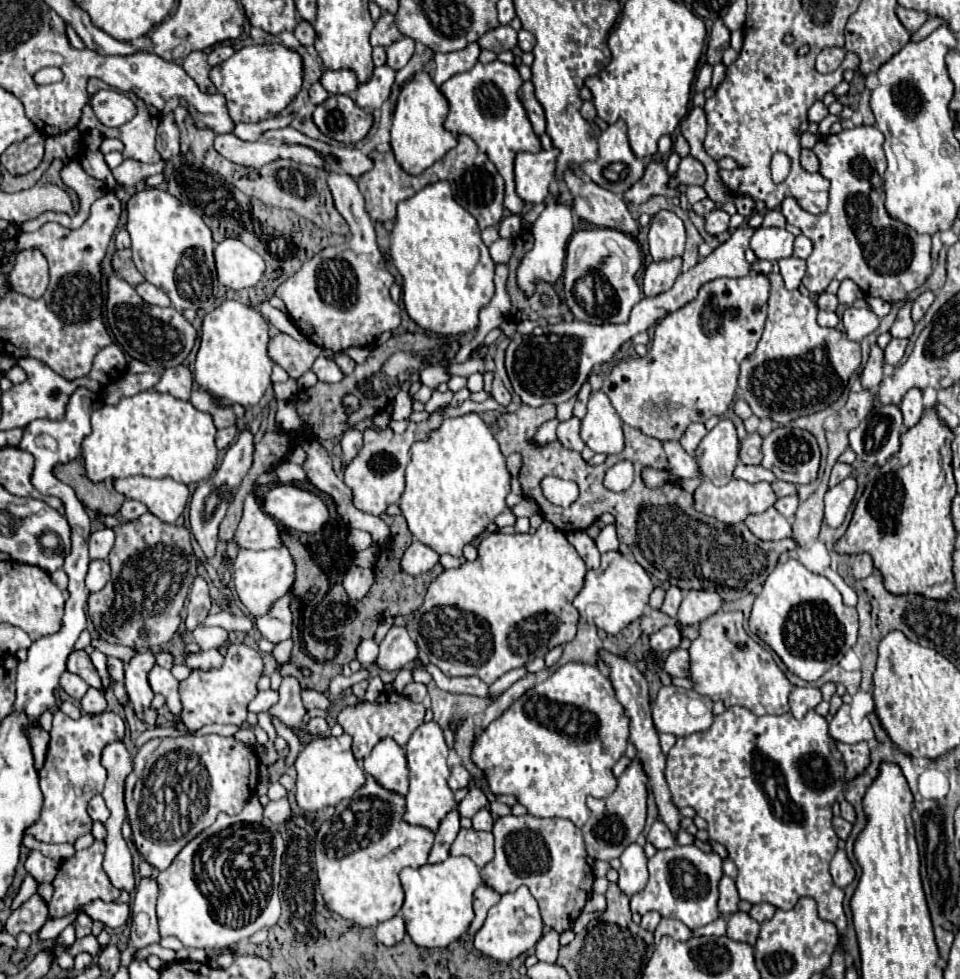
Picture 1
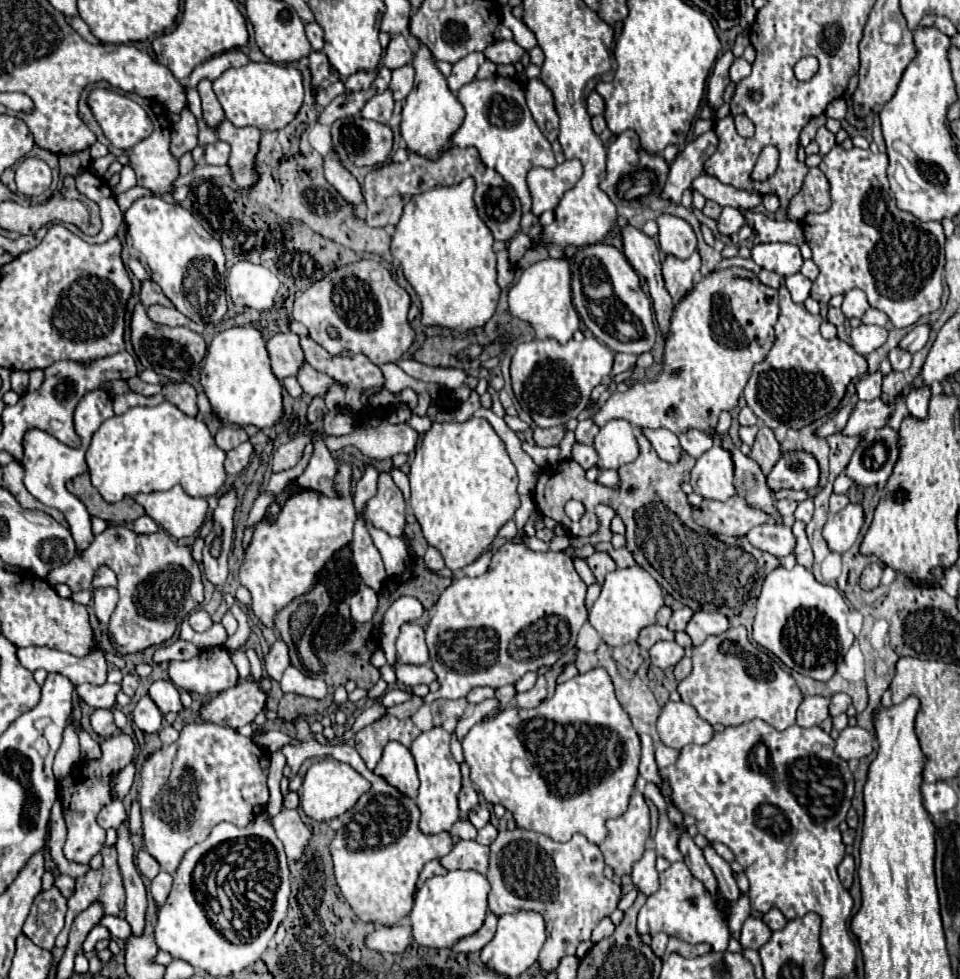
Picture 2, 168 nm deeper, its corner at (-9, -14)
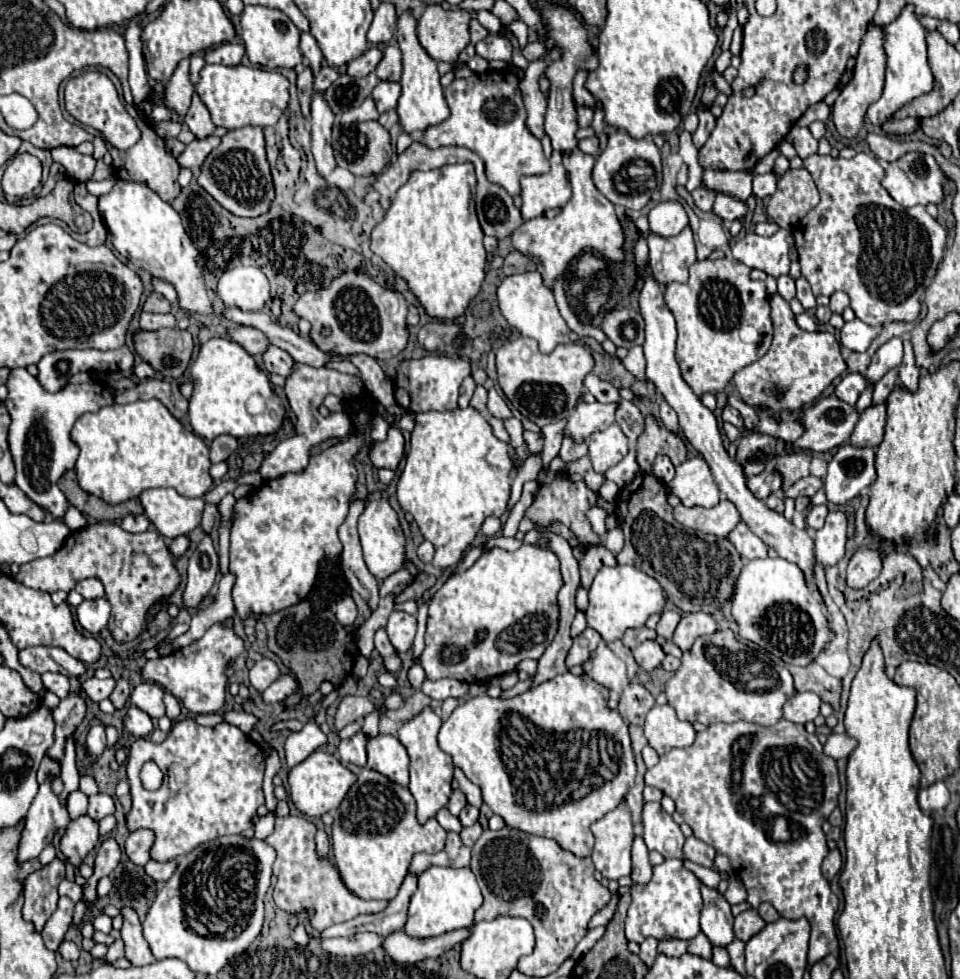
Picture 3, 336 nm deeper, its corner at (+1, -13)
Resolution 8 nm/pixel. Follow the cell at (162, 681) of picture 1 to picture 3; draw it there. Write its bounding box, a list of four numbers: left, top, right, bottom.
[130,683,164,719]

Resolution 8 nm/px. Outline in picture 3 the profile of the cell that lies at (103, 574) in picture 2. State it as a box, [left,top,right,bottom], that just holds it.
[76,579,104,599]

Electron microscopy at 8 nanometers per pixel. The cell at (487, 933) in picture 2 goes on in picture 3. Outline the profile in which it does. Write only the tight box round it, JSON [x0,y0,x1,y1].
[382,929,466,963]

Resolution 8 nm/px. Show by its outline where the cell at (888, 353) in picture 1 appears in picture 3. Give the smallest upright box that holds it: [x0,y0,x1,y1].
[850,405,886,449]

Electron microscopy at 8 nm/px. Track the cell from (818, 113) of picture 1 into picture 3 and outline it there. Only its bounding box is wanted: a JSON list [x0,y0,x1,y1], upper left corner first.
[786,125,818,159]

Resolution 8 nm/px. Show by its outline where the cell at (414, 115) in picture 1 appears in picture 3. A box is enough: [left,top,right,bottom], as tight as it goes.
[396,9,450,133]

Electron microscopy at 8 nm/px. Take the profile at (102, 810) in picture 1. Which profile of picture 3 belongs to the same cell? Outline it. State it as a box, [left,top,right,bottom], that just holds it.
[88,793,114,821]

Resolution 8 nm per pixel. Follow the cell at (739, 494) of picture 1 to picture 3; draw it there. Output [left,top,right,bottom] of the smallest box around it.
[674,497,740,537]

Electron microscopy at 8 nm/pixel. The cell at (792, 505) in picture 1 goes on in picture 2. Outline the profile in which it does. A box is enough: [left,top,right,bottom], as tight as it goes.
[794,498,814,522]

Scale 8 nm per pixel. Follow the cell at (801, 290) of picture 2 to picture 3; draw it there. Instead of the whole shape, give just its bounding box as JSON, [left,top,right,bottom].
[778,275,796,301]

